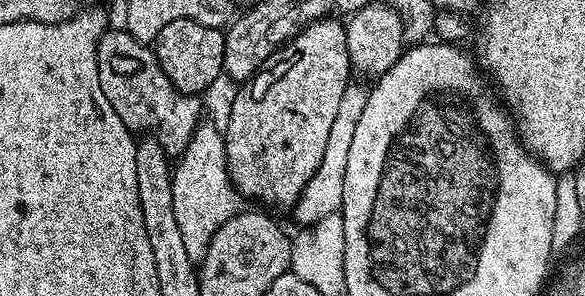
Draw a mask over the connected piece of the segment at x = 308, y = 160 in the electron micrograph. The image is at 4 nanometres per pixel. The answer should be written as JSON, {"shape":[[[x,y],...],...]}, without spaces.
{"shape":[[[326,17],[317,19],[314,23],[308,25],[301,32],[290,39],[283,48],[283,54],[274,58],[272,62],[261,68],[256,75],[250,79],[244,80],[237,91],[237,96],[233,99],[233,104],[229,107],[229,120],[223,123],[223,134],[225,137],[225,160],[227,161],[227,173],[231,177],[233,187],[237,194],[246,200],[258,199],[266,208],[269,207],[289,207],[292,208],[300,199],[301,194],[305,192],[307,181],[315,175],[323,157],[327,153],[327,145],[331,137],[331,125],[335,121],[335,116],[339,113],[339,104],[343,101],[343,93],[349,88],[351,82],[351,72],[353,71],[353,62],[349,59],[349,50],[347,49],[347,33],[345,32],[345,23],[337,17]]]}

